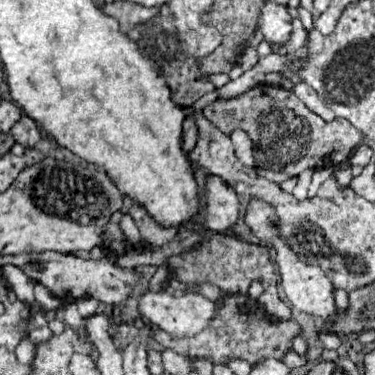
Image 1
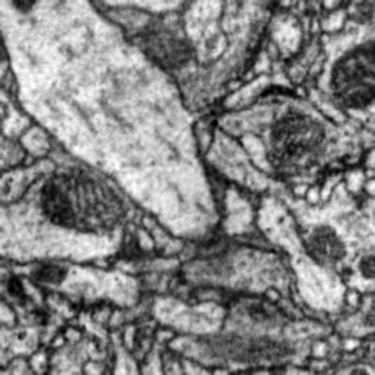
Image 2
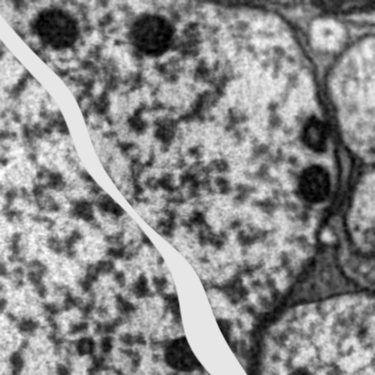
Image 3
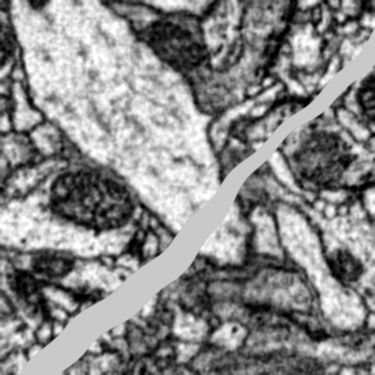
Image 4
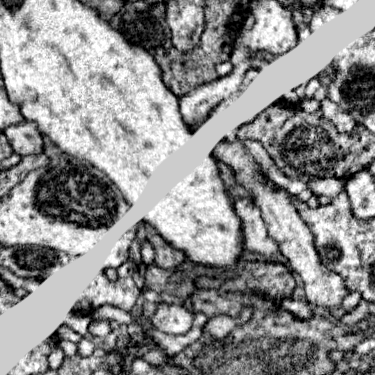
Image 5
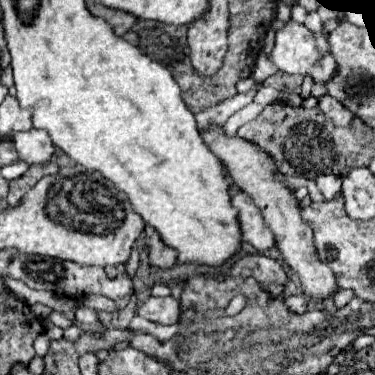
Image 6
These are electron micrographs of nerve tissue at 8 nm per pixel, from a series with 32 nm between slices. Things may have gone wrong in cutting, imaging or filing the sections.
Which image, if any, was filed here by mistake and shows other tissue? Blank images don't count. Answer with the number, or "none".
3

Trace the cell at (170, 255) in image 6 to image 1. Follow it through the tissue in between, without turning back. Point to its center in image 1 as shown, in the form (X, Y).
(152, 232)

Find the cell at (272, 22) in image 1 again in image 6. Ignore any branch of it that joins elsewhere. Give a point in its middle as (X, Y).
(296, 51)

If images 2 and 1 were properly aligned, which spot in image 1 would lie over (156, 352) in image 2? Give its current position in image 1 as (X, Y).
(139, 346)

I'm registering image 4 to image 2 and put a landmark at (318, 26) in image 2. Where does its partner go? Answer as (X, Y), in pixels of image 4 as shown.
(333, 32)

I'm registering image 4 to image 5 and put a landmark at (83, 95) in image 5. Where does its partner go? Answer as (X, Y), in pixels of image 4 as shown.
(108, 103)

